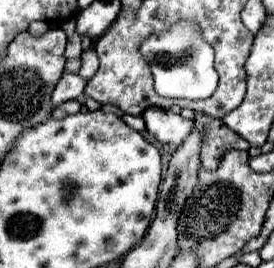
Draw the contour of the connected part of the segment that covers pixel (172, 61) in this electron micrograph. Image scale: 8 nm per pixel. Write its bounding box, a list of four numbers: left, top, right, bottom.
[141,22,217,100]

